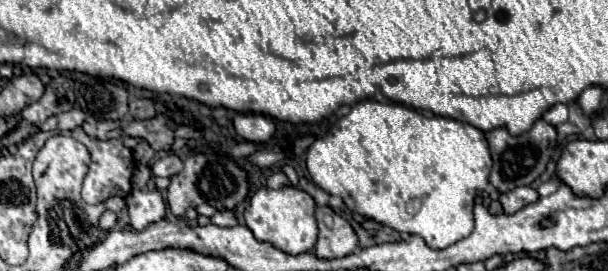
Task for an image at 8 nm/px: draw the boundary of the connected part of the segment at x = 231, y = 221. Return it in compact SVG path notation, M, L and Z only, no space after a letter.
M230 210L216 212L216 214L210 218L210 222L212 222L212 224L216 224L216 226L236 226L236 224L238 224L238 220L236 220L234 212L230 212Z

